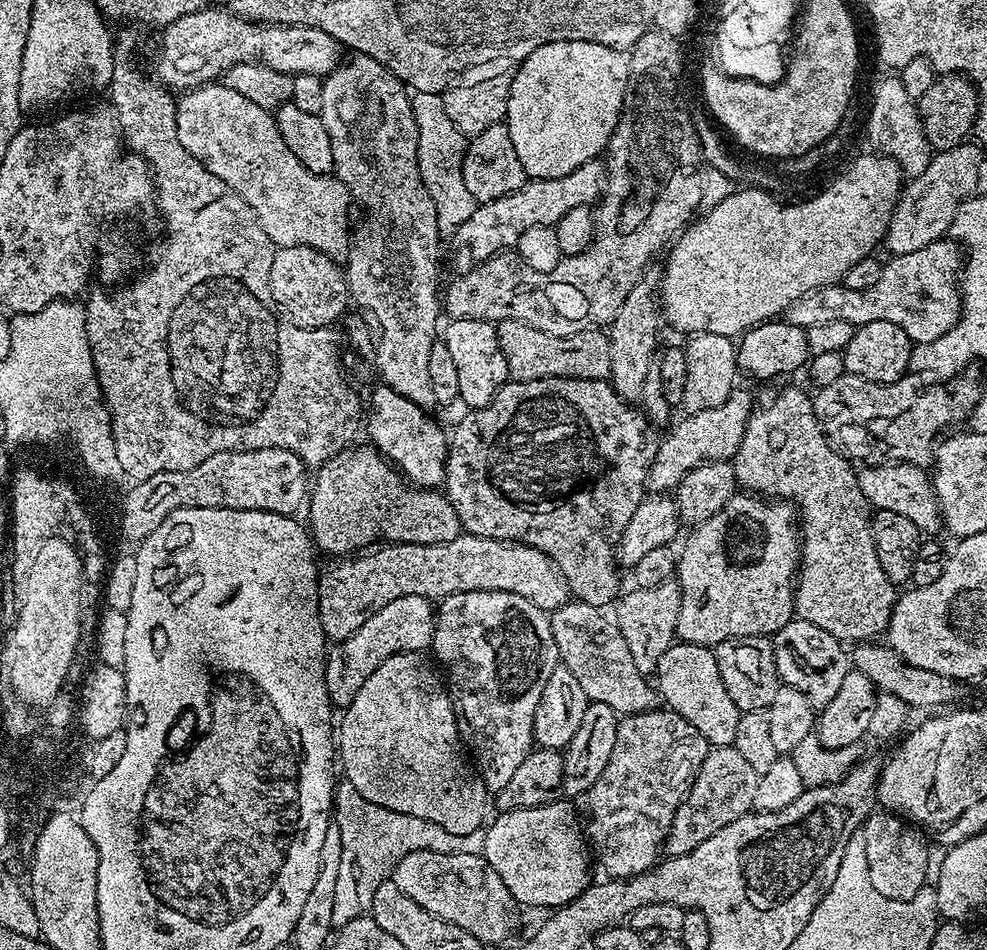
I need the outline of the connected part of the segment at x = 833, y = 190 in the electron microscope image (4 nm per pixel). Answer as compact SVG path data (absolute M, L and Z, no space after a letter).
M871 154L872 156L860 156L852 165L848 172L844 172L825 192L820 192L817 196L812 196L809 200L804 200L801 204L783 204L780 200L772 197L771 191L761 187L750 186L741 187L726 201L705 211L699 218L693 219L692 223L684 229L682 235L671 245L670 264L664 269L662 274L662 312L668 320L680 332L687 334L718 334L719 336L739 337L748 331L749 328L756 327L757 324L769 323L779 317L796 300L801 300L808 292L813 292L819 288L825 288L828 284L838 284L844 279L844 275L851 270L858 262L865 260L867 256L873 255L878 245L883 241L888 232L888 223L892 218L892 212L896 209L896 203L900 201L902 191L902 173L890 157L883 154Z

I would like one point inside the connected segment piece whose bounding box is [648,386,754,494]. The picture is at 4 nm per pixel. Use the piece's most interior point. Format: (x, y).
(715, 434)

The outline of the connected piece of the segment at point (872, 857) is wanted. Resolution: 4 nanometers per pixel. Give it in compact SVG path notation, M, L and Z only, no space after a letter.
M887 810L873 812L864 822L862 835L874 890L891 900L913 900L929 883L929 837L903 816Z

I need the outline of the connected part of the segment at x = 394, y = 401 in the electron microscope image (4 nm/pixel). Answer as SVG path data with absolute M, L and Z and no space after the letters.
M377 386L372 392L372 405L366 408L366 436L375 446L377 451L383 453L388 460L391 460L401 473L409 481L423 488L435 489L444 483L444 472L448 469L450 459L450 436L447 431L443 432L434 421L431 420L429 413L423 408L419 408L408 398L402 398L398 390Z

